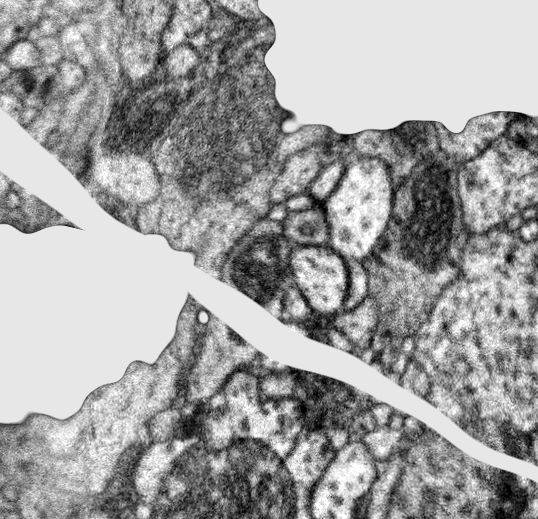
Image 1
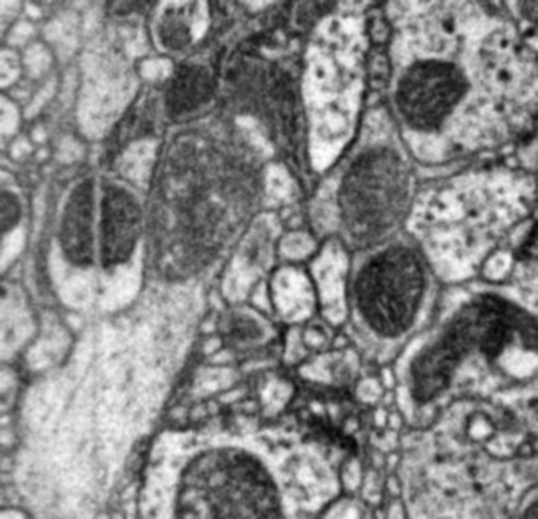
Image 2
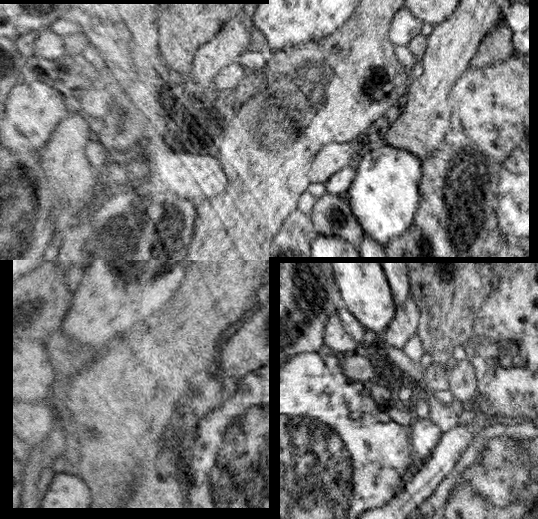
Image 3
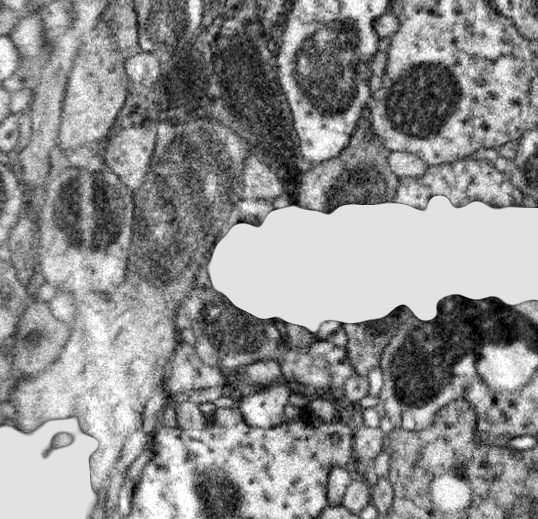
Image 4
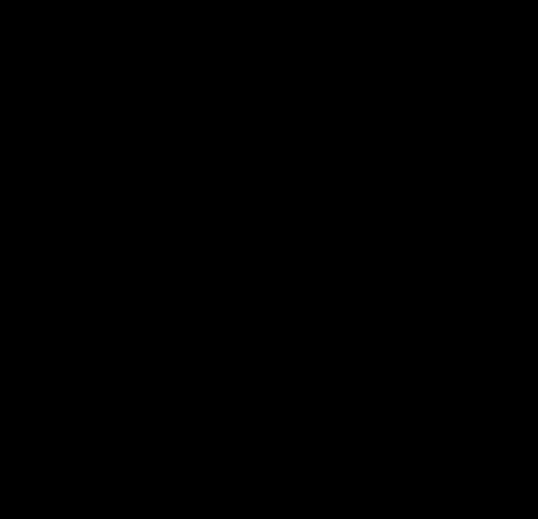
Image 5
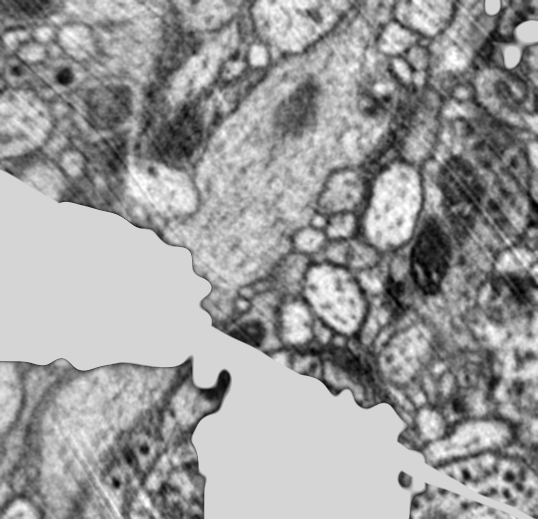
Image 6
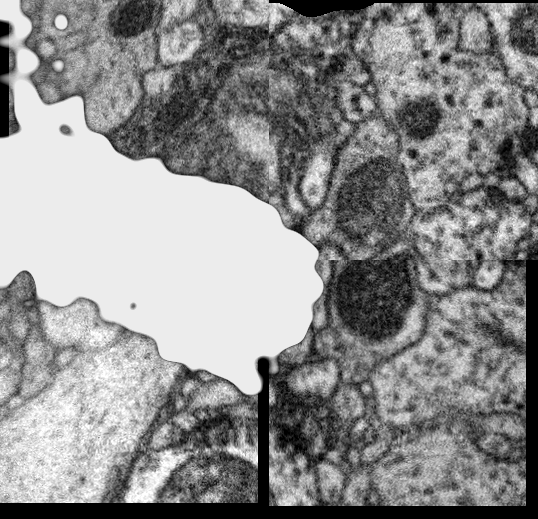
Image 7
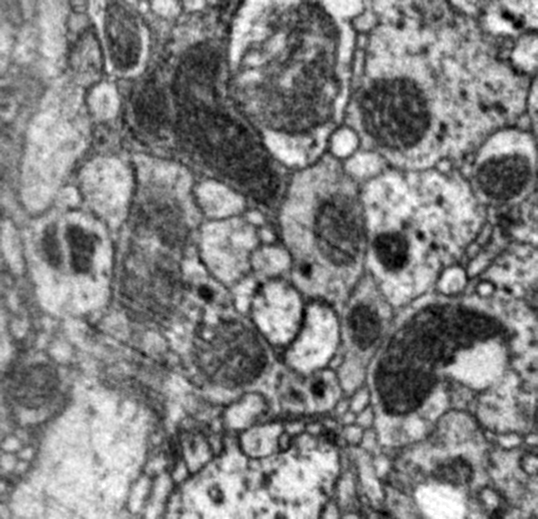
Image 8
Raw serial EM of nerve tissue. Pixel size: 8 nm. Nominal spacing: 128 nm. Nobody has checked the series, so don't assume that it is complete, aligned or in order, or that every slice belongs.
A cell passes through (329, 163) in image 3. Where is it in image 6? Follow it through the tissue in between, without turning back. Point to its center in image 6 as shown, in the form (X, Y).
(346, 193)

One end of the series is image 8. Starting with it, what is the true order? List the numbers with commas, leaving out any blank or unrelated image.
8, 4, 2, 7, 1, 3, 6

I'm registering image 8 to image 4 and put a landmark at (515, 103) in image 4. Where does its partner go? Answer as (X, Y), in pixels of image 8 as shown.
(480, 108)

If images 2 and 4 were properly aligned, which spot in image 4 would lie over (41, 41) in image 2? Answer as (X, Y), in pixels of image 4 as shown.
(32, 36)

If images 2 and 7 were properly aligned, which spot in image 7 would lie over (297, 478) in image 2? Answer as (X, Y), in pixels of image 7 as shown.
(284, 500)

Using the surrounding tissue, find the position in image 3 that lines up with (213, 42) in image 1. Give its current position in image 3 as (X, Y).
(257, 57)

